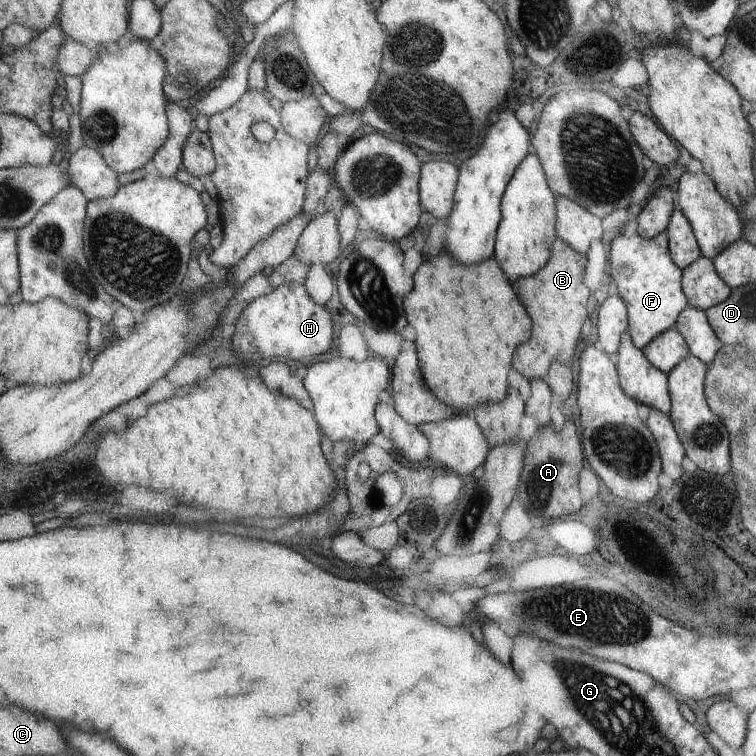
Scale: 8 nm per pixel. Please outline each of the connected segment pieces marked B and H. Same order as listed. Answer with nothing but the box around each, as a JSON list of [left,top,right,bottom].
[[511,237,589,381],[230,283,333,360]]

